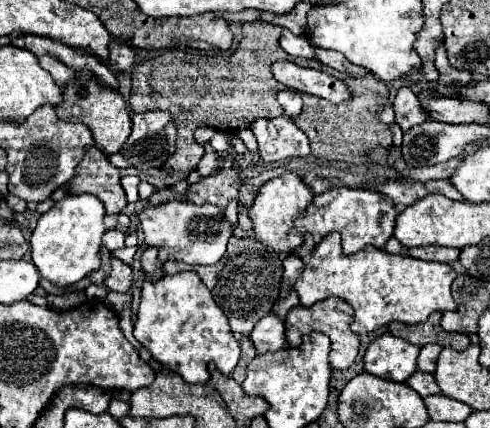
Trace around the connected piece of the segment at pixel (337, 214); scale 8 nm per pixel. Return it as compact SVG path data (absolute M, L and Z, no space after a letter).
M338 187L330 189L318 197L306 207L304 215L296 219L294 227L298 233L310 233L316 241L326 237L332 231L338 231L342 235L342 251L344 255L352 255L366 245L372 247L384 247L384 243L392 237L394 231L394 221L396 221L396 211L394 205L388 203L388 197L376 191L368 189L348 189L348 187Z

